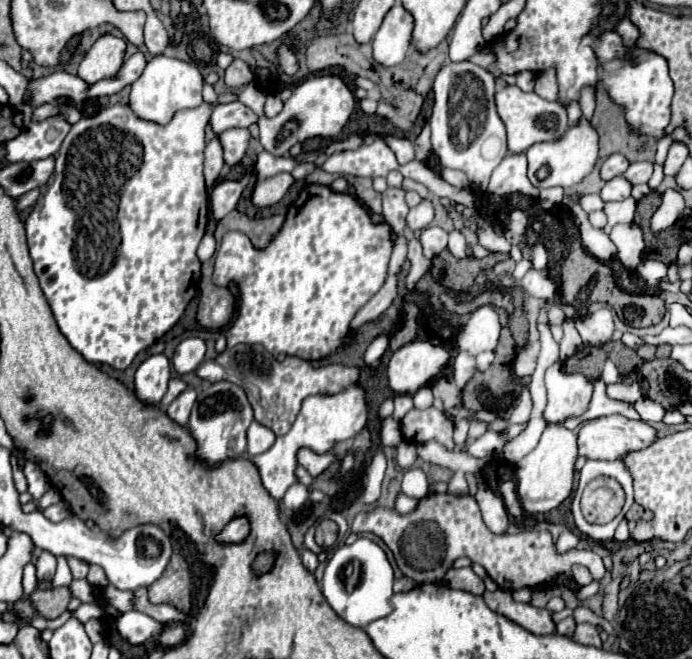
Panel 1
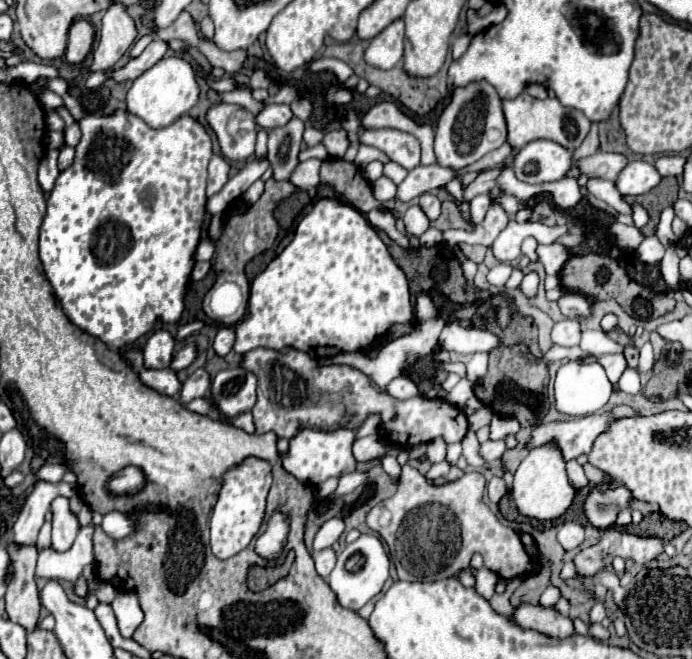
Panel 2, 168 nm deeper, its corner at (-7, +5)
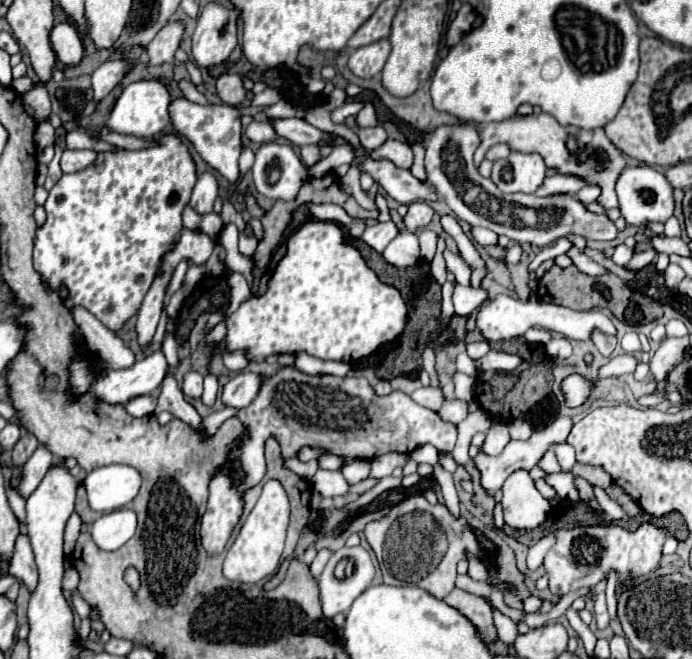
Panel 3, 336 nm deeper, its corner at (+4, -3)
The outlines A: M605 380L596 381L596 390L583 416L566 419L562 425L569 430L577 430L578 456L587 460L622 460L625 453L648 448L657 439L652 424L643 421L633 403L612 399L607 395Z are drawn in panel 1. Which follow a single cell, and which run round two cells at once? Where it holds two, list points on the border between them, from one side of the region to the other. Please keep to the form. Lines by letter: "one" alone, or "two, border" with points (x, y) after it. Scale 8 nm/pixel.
A: two, border (639, 419), (629, 418), (618, 413), (606, 414), (586, 419), (577, 429)

